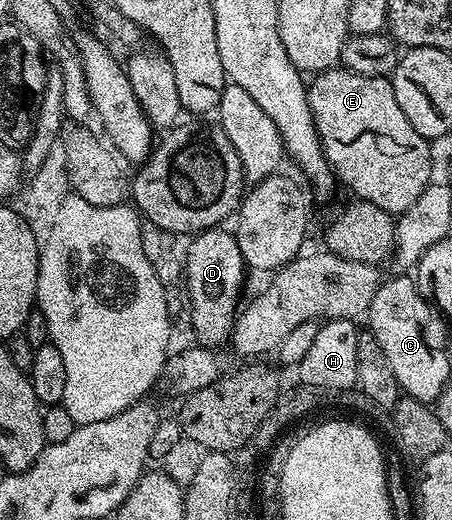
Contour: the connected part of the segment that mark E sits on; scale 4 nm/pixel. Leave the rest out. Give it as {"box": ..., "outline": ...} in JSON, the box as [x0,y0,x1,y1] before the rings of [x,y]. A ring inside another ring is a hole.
{"box":[307,67,432,215],"outline":[[[343,67],[325,69],[315,74],[307,86],[312,122],[320,136],[324,157],[331,167],[335,180],[352,192],[353,198],[374,203],[382,211],[399,215],[414,207],[414,199],[428,188],[432,177],[432,153],[428,150],[429,138],[418,135],[410,127],[410,119],[402,115],[398,99],[394,99],[394,87],[388,77],[358,75]]]}

